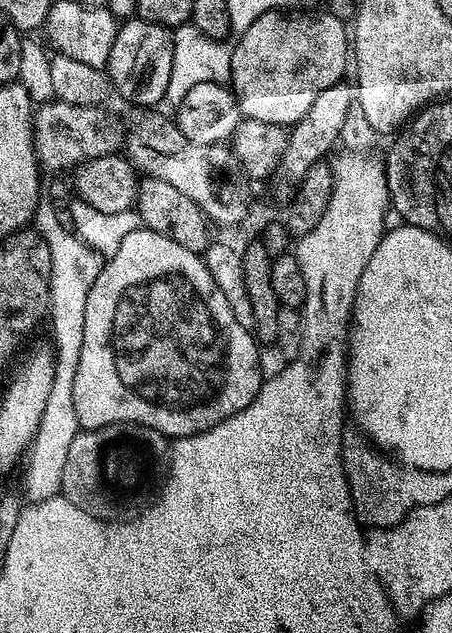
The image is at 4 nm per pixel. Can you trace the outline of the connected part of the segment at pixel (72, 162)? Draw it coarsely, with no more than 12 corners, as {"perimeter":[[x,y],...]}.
{"perimeter":[[50,101],[33,115],[51,171],[114,155],[125,131],[102,106]]}

